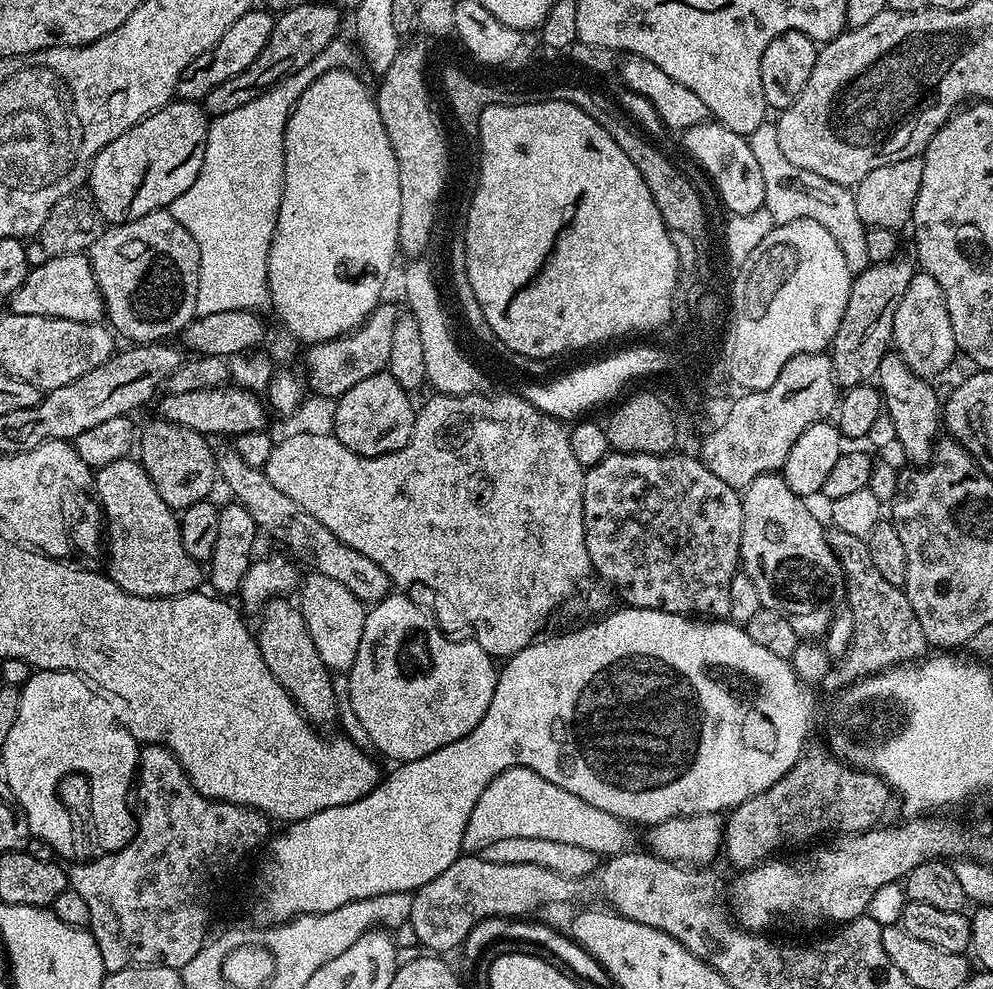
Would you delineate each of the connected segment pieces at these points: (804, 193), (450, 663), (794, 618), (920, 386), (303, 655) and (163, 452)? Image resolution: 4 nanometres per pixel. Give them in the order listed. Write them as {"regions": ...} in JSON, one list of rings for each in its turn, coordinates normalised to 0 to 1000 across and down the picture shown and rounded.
{"regions":[[[[770,123],[752,139],[755,152],[759,152],[759,161],[767,172],[767,188],[769,189],[769,209],[778,217],[780,228],[800,224],[801,222],[819,222],[828,224],[832,233],[836,233],[836,241],[844,245],[844,253],[848,253],[850,267],[856,269],[859,277],[871,275],[875,269],[872,261],[872,237],[868,220],[864,220],[864,208],[860,208],[860,197],[851,187],[836,184],[828,176],[820,176],[820,172],[808,172],[808,168],[800,168],[800,164],[792,161],[783,148],[783,131],[780,124]]],[[[392,601],[387,607],[370,616],[365,649],[361,649],[361,665],[356,665],[348,683],[352,690],[352,710],[356,710],[356,722],[361,722],[361,730],[365,730],[365,738],[369,738],[374,755],[377,754],[385,763],[392,764],[395,770],[429,766],[429,762],[437,762],[437,758],[445,758],[445,754],[453,754],[453,750],[461,750],[461,746],[473,742],[473,738],[477,738],[477,734],[485,730],[485,722],[489,722],[489,714],[493,714],[493,706],[497,706],[502,675],[501,672],[495,672],[498,671],[496,664],[492,663],[489,657],[485,657],[485,653],[481,653],[478,646],[470,646],[454,647],[453,644],[446,643],[442,633],[411,604],[411,601]]],[[[776,477],[759,483],[759,487],[755,487],[747,497],[745,569],[747,577],[763,596],[766,616],[782,619],[806,645],[826,645],[834,638],[839,613],[851,606],[850,577],[836,552],[832,534],[826,531],[825,524],[810,510],[813,510],[811,503],[800,499],[796,491],[792,491],[789,480]]],[[[904,358],[888,362],[884,377],[888,413],[900,426],[904,453],[922,471],[936,469],[939,465],[939,458],[945,448],[943,436],[948,436],[949,433],[949,404],[948,401],[943,401],[942,394],[935,388],[938,387],[932,381],[920,378],[920,374],[916,374],[916,370],[912,370],[912,366]]],[[[279,605],[270,608],[261,623],[260,650],[268,673],[272,673],[272,681],[276,681],[280,690],[284,690],[294,709],[315,733],[323,734],[322,732],[330,732],[333,728],[335,731],[339,727],[335,680],[328,669],[324,669],[320,653],[316,653],[316,645],[312,645],[312,637],[301,614],[295,608],[293,611],[290,605]]],[[[156,424],[140,434],[139,464],[163,508],[175,516],[184,516],[195,512],[195,508],[210,505],[215,501],[213,492],[220,489],[218,459],[215,450],[209,450],[210,442],[167,424]]]]}

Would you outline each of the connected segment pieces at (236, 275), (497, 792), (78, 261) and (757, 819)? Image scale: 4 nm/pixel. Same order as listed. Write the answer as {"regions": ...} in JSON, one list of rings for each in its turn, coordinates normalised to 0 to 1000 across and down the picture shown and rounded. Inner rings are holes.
{"regions":[[[[346,38],[334,40],[332,47],[328,47],[328,51],[324,51],[324,55],[320,55],[320,59],[316,59],[316,63],[312,63],[304,71],[300,71],[299,73],[287,77],[282,84],[275,85],[269,93],[266,93],[260,99],[256,99],[256,103],[248,103],[248,107],[240,107],[240,111],[232,111],[232,115],[219,117],[210,124],[207,156],[203,160],[203,172],[199,172],[199,180],[195,180],[195,188],[191,188],[191,192],[187,192],[187,196],[175,200],[175,204],[171,208],[174,220],[179,224],[183,224],[183,229],[187,229],[187,233],[191,233],[191,241],[195,241],[195,245],[199,245],[201,272],[199,273],[198,320],[224,317],[224,313],[262,315],[263,313],[266,313],[266,311],[269,312],[271,310],[272,293],[270,292],[270,262],[272,261],[272,249],[274,248],[274,242],[276,241],[276,233],[278,232],[278,225],[280,224],[280,212],[284,208],[284,196],[286,195],[286,137],[288,135],[290,120],[292,119],[294,108],[297,107],[299,99],[306,94],[308,87],[312,87],[314,81],[319,81],[324,74],[330,73],[334,69],[353,70],[355,68],[354,64],[356,64],[358,61],[361,61],[361,57],[356,52],[355,46],[353,43],[351,44],[352,46],[346,41]]],[[[515,777],[498,785],[493,795],[485,799],[469,831],[466,860],[481,863],[487,855],[506,847],[542,847],[574,852],[613,867],[629,860],[631,839],[629,830],[610,819],[602,819],[602,815],[594,815],[594,811],[586,811],[586,807],[574,803],[574,799],[558,795],[558,791],[550,791],[550,787],[538,783],[538,779]]],[[[84,255],[50,259],[42,269],[28,272],[26,285],[18,289],[10,301],[11,317],[34,317],[35,320],[53,320],[70,326],[95,328],[106,323],[105,302],[99,293],[95,281],[93,266]]],[[[826,758],[811,759],[792,783],[771,799],[763,804],[757,804],[751,811],[744,813],[730,828],[729,852],[727,859],[729,866],[742,877],[743,880],[752,880],[761,877],[770,870],[782,865],[794,855],[817,852],[818,848],[832,843],[859,844],[863,841],[877,840],[887,829],[896,807],[897,798],[886,785],[876,781],[860,778],[857,774],[850,772],[841,763]]]]}

